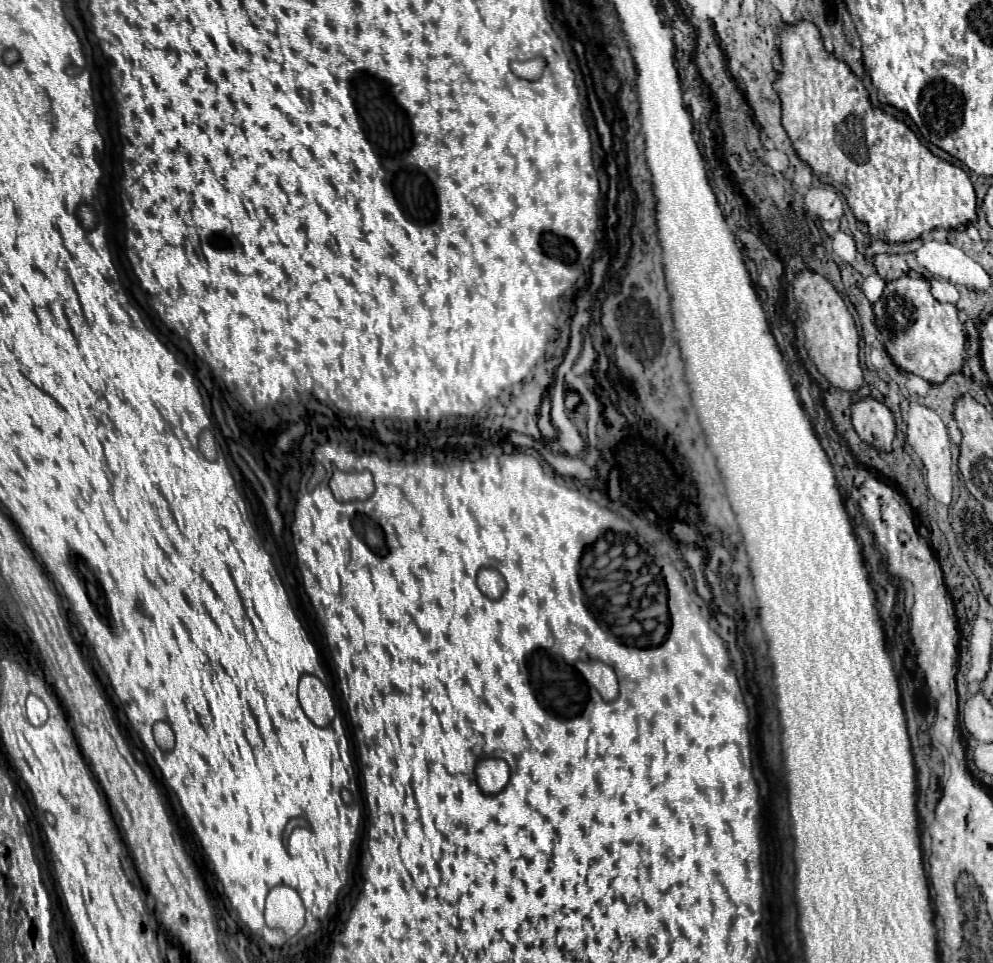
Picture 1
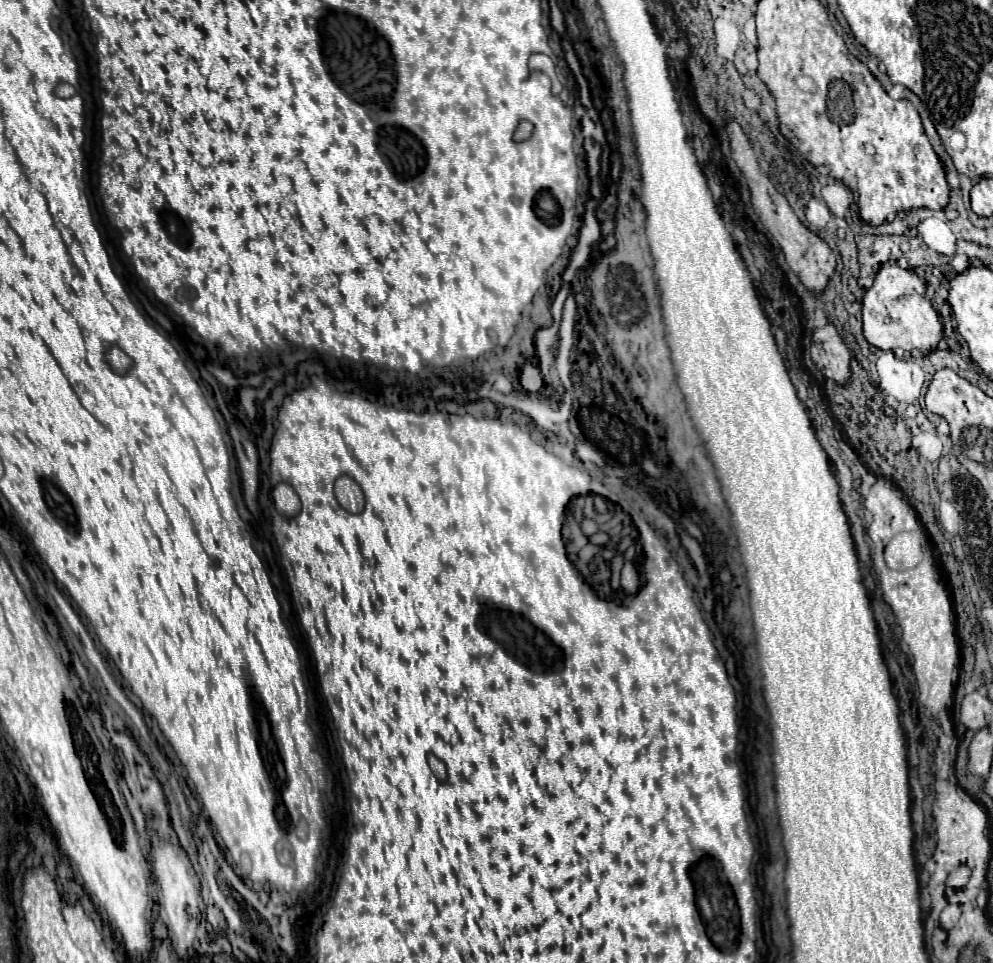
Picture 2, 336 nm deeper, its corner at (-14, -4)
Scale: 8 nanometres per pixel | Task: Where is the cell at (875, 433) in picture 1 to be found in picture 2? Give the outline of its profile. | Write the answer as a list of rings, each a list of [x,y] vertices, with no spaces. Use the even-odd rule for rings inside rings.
[[[834,325],[816,329],[812,337],[812,361],[824,373],[824,377],[836,381],[838,385],[848,385],[852,379],[850,371],[850,349],[844,345],[842,337]]]

